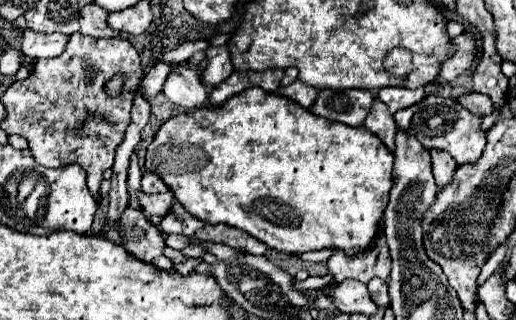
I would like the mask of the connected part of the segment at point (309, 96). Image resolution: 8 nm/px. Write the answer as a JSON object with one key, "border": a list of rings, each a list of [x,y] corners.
{"border":[[[294,81],[288,87],[280,87],[278,93],[284,95],[284,97],[288,97],[288,99],[292,99],[292,101],[296,101],[298,105],[302,105],[306,109],[310,109],[312,103],[316,101],[316,89],[314,87],[308,87],[302,81]]]}

